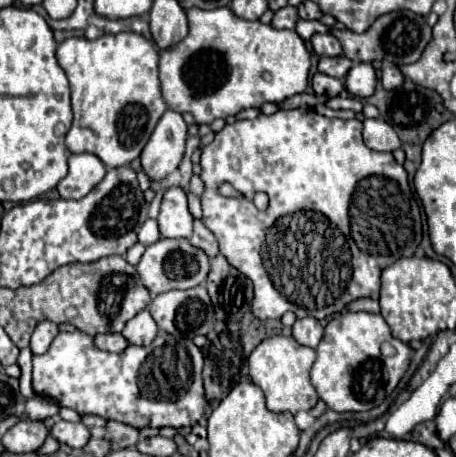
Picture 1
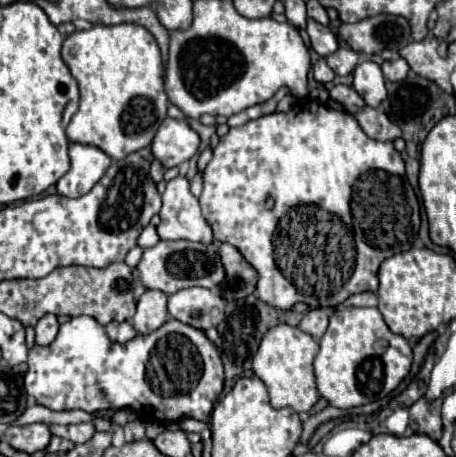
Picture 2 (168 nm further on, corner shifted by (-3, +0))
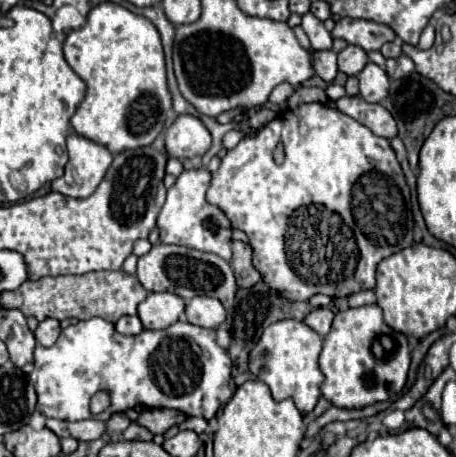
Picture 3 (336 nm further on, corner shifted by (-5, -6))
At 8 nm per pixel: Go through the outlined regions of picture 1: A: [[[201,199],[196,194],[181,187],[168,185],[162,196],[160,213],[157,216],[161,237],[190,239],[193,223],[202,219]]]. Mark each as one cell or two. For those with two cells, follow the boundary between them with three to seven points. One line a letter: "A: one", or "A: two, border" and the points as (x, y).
A: two, border (188, 191), (185, 194), (187, 209), (195, 219)

